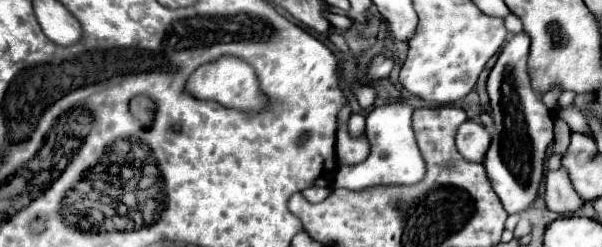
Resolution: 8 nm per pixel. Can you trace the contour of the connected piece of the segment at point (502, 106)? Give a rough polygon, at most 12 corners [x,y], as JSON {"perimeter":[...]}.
{"perimeter":[[525,31],[487,79],[483,167],[507,213],[535,201],[553,115],[529,83]]}

